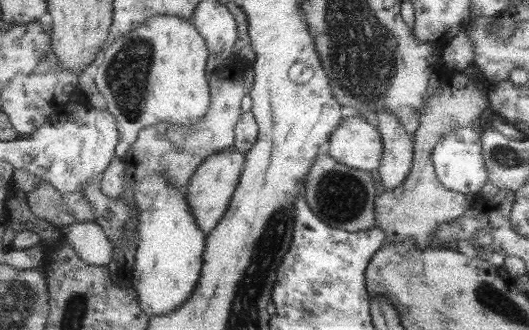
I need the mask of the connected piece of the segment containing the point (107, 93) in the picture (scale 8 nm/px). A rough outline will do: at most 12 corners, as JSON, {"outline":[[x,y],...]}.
{"outline":[[148,18],[102,52],[95,86],[126,156],[140,130],[211,105],[192,19]]}

